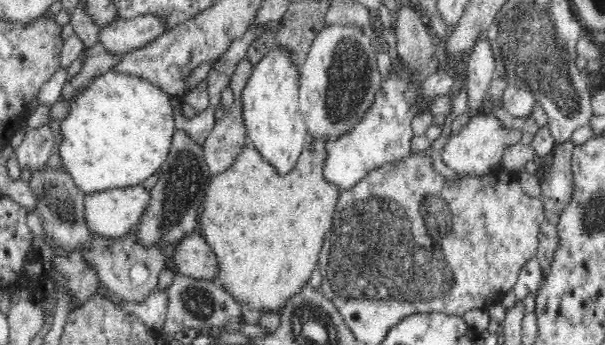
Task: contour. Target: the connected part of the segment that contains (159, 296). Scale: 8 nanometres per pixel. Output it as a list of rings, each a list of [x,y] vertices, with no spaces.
[[[154,289],[143,302],[125,301],[120,298],[111,296],[111,301],[118,306],[125,314],[135,314],[141,322],[150,329],[162,328],[165,325],[165,320],[168,312],[168,295],[161,292],[159,289]]]

